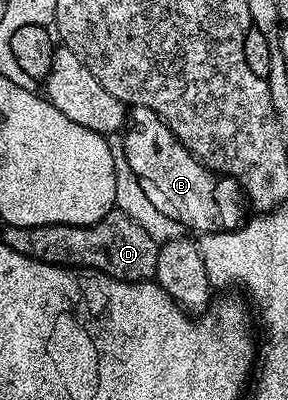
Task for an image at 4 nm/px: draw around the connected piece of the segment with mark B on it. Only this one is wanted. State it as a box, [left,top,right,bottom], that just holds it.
[121,108,245,234]

